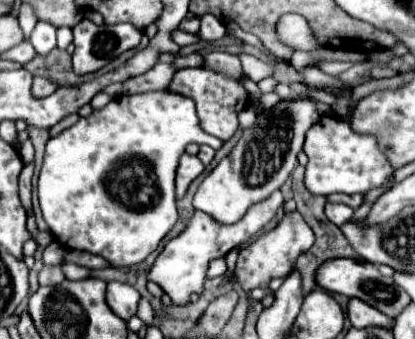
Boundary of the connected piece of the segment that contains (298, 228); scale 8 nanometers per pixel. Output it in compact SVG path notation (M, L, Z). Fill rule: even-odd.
M298 211L286 213L282 217L282 221L272 231L266 231L256 241L252 241L248 245L242 245L242 249L238 253L234 277L236 277L238 285L242 287L242 291L246 291L246 293L250 293L252 289L258 289L258 287L268 287L268 283L274 277L290 275L296 269L298 255L306 253L312 247L312 243L314 243L314 233L306 225L302 215Z

